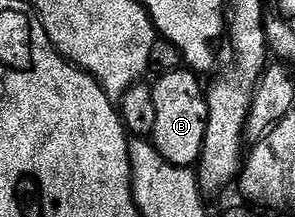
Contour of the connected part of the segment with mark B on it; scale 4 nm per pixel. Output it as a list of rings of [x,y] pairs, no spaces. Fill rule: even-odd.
[[[189,69],[170,71],[152,83],[156,101],[156,125],[152,142],[166,160],[177,167],[193,168],[204,149],[208,121],[207,92],[197,74]]]

